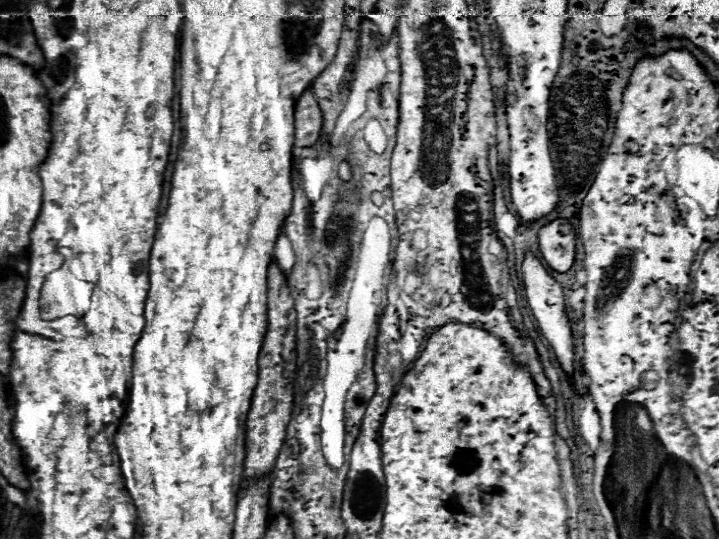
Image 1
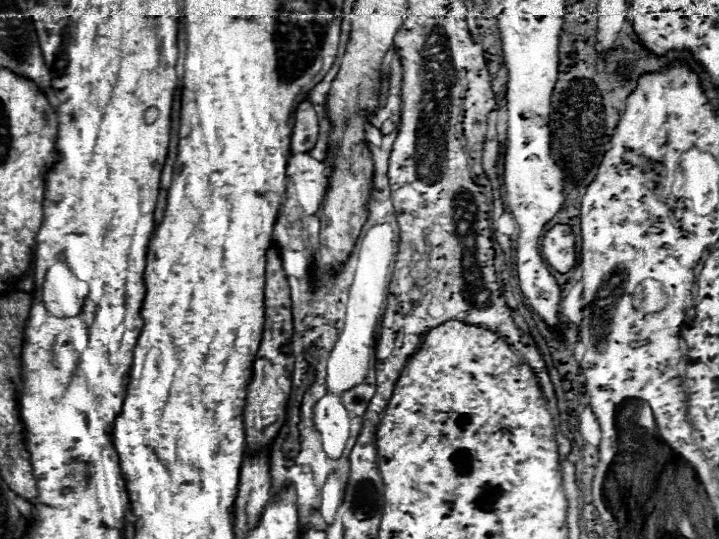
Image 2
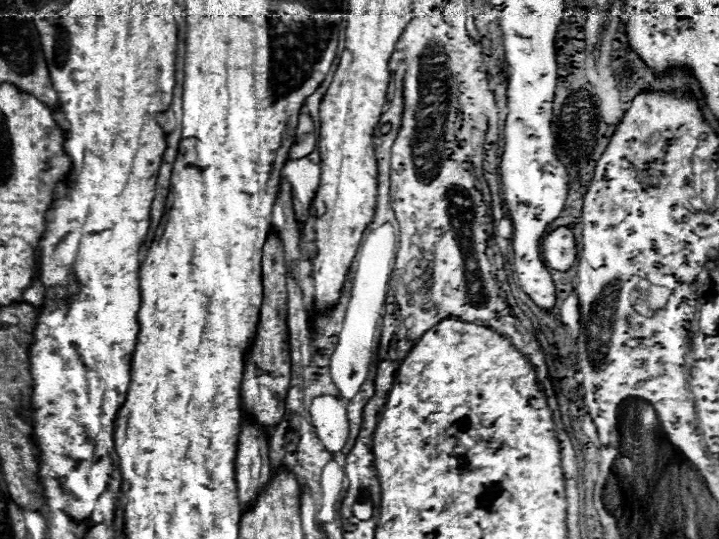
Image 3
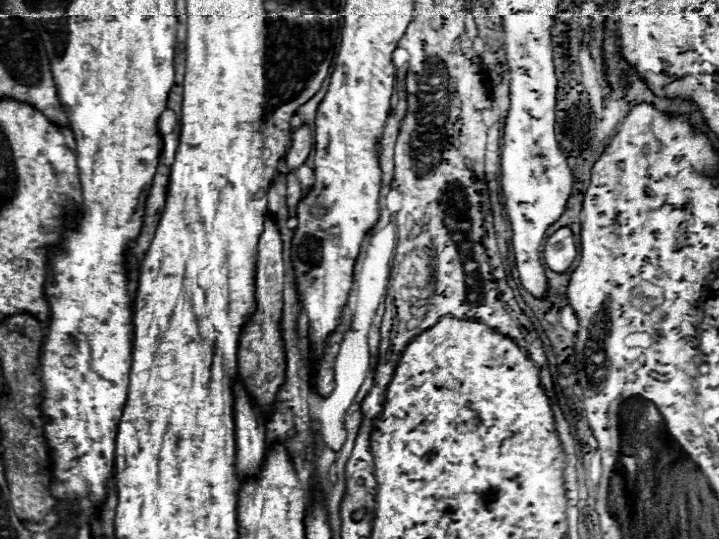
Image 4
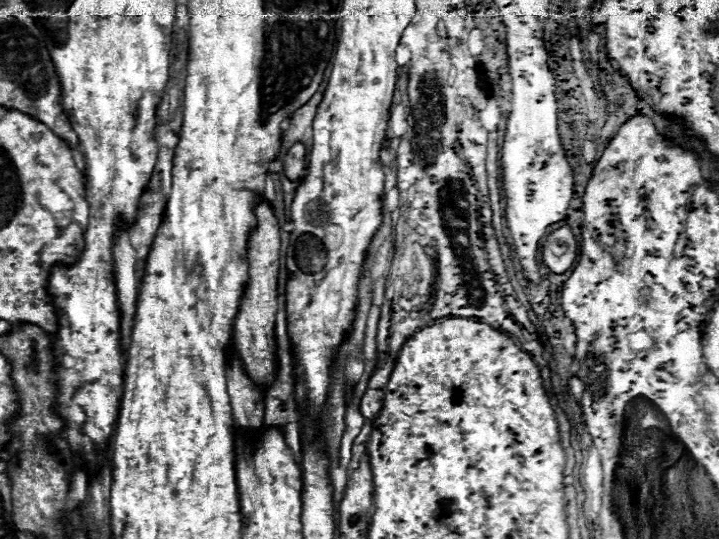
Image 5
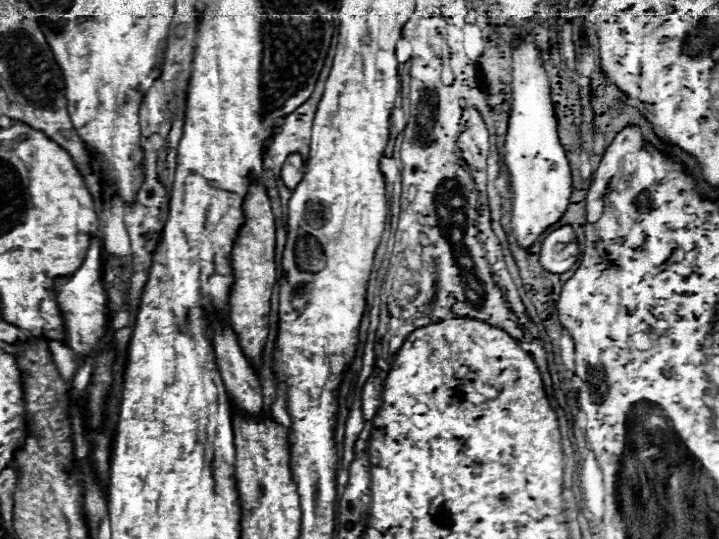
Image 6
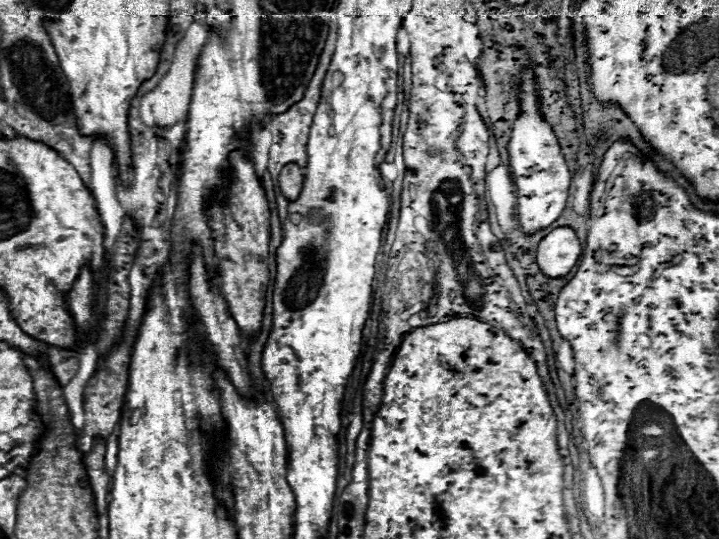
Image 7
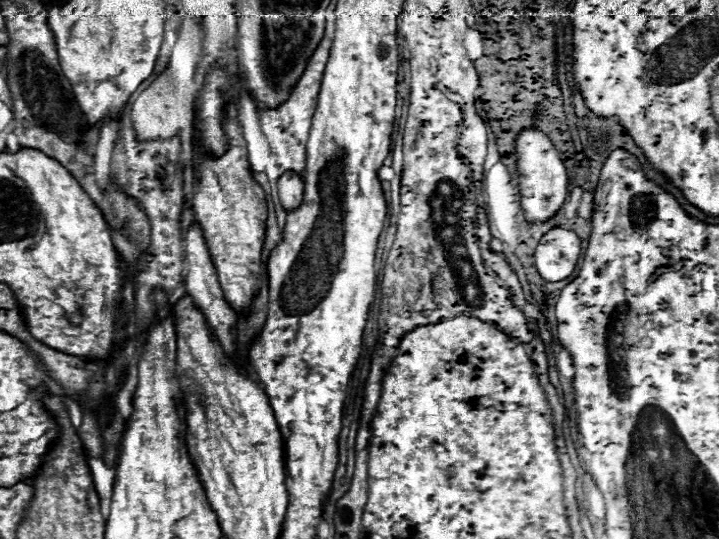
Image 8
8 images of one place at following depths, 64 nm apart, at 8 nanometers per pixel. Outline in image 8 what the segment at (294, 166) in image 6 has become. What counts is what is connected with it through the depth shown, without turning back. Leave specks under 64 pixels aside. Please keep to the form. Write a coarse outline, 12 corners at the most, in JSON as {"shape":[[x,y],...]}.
{"shape":[[292,170],[278,180],[278,196],[288,212],[300,206],[302,176]]}

